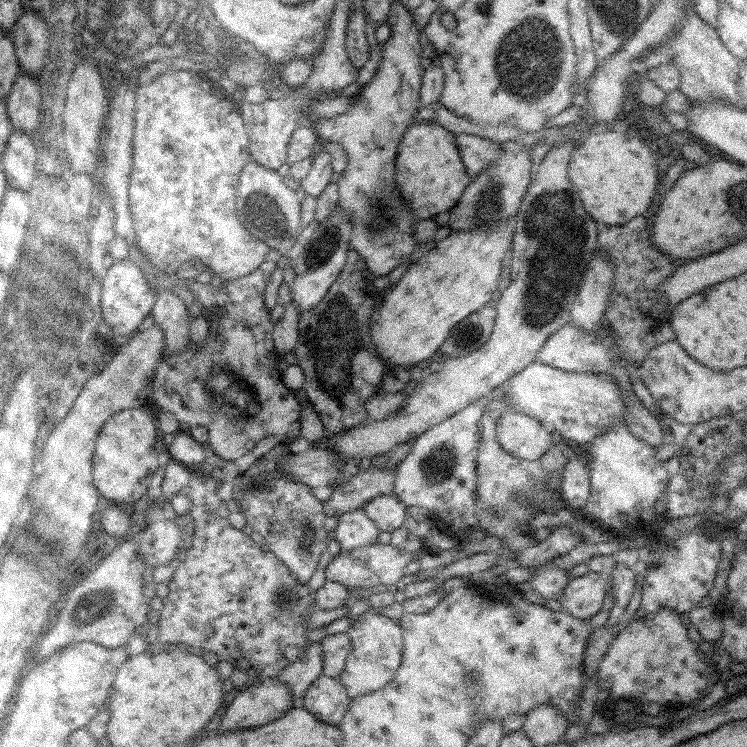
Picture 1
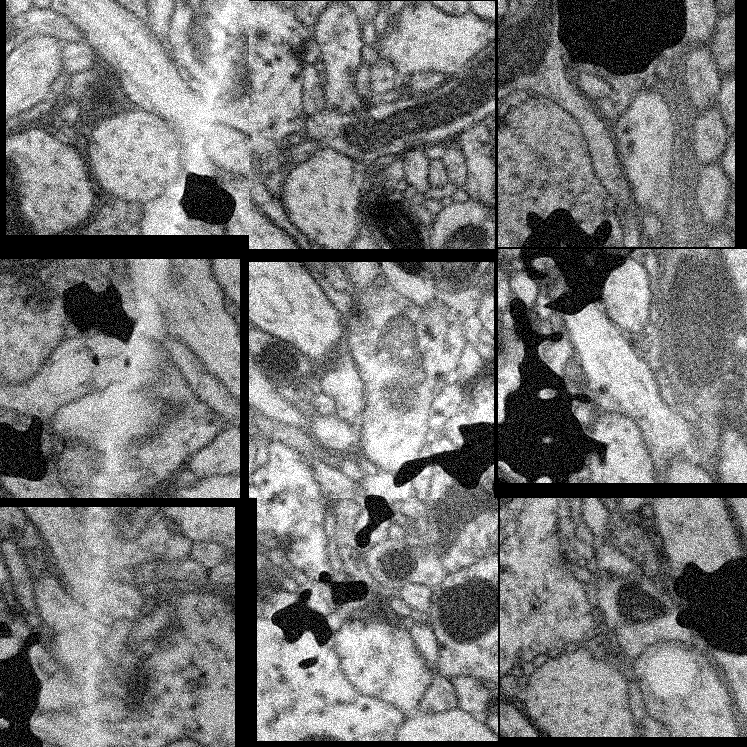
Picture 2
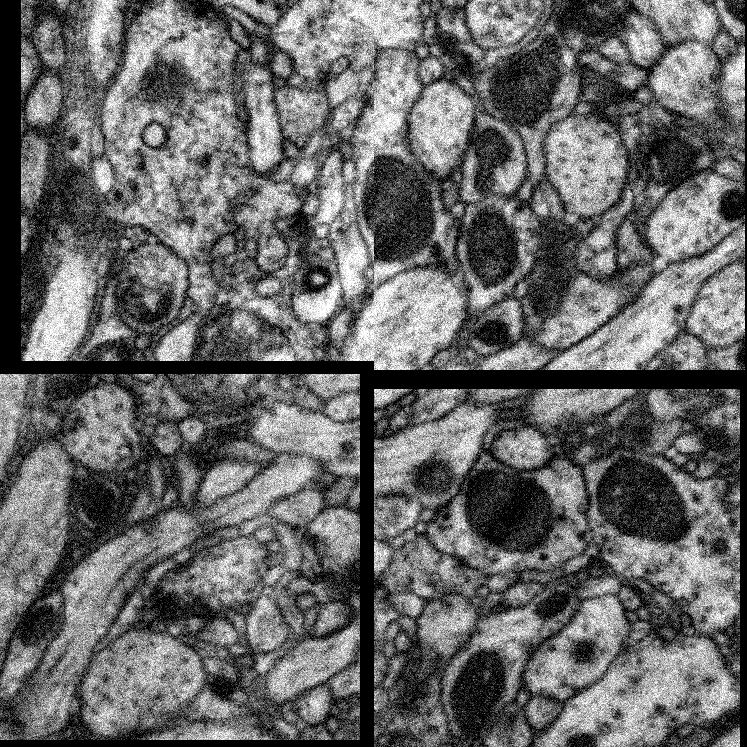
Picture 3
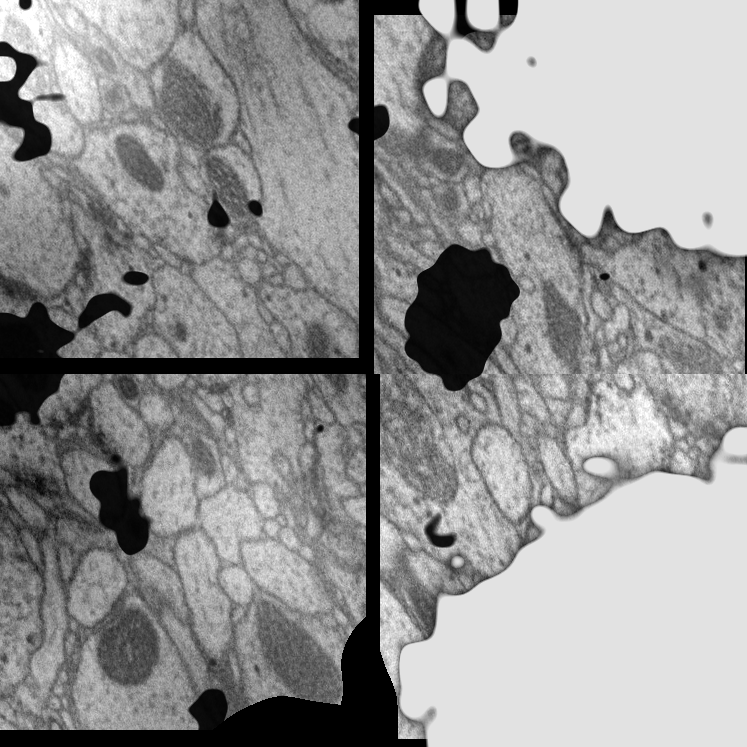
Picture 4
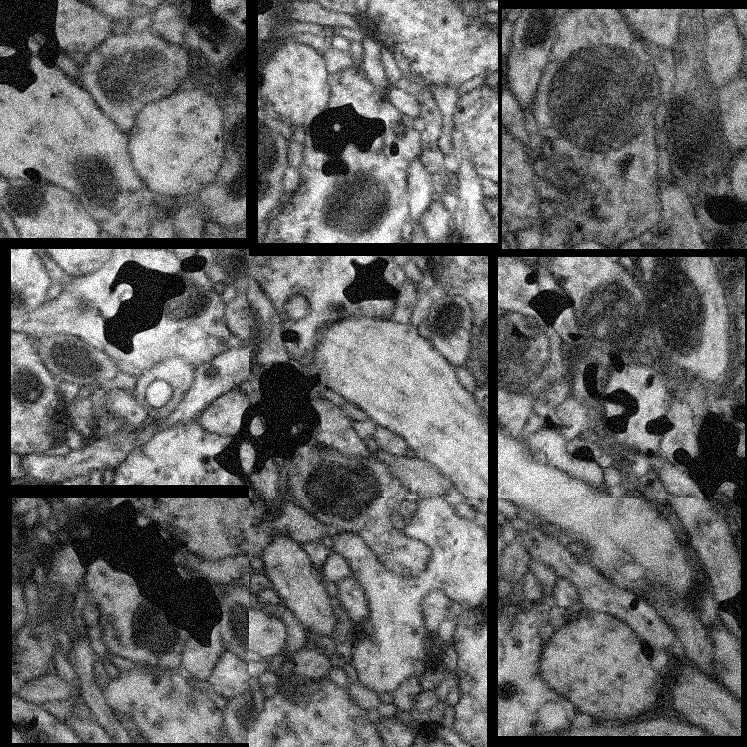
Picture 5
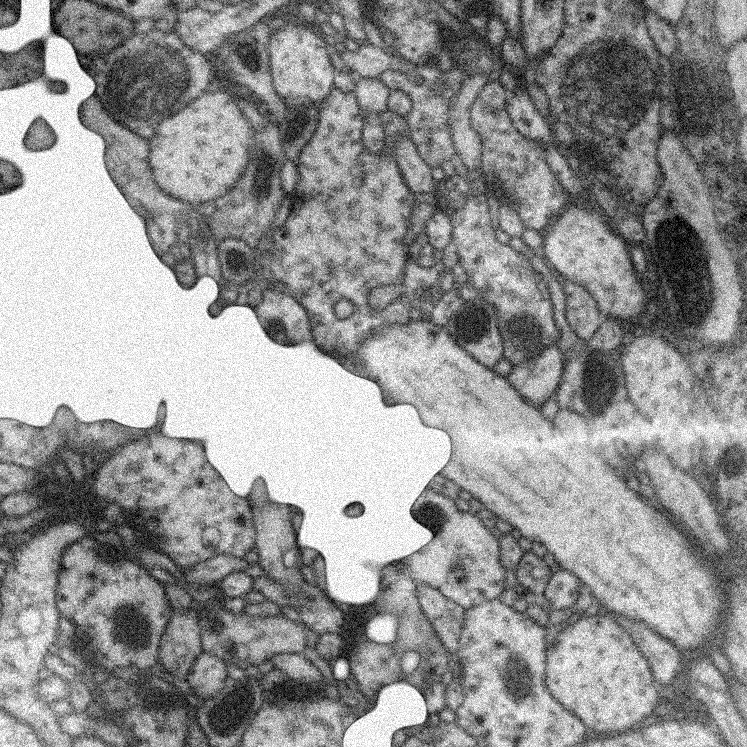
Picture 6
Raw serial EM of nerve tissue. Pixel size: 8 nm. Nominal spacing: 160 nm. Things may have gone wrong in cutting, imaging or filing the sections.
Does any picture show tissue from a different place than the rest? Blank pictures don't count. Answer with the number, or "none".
4

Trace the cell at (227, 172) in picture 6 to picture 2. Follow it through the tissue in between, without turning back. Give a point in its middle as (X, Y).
(131, 155)

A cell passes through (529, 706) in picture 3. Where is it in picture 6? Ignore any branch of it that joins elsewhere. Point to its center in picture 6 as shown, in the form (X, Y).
(181, 639)

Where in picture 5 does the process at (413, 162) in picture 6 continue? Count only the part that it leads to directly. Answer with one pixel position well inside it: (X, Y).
(419, 186)

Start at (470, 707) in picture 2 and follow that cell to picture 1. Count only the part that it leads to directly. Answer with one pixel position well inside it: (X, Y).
(299, 676)

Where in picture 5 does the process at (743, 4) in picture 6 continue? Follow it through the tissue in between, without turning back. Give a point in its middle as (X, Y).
(724, 48)

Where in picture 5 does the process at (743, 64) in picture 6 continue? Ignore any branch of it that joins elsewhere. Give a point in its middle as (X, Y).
(737, 102)

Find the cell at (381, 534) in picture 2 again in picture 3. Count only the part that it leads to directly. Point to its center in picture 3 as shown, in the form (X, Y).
(385, 517)

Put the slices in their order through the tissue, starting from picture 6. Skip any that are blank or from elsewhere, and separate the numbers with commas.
6, 5, 3, 1, 2

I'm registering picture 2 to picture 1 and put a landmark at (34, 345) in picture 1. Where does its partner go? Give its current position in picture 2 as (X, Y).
(711, 340)

